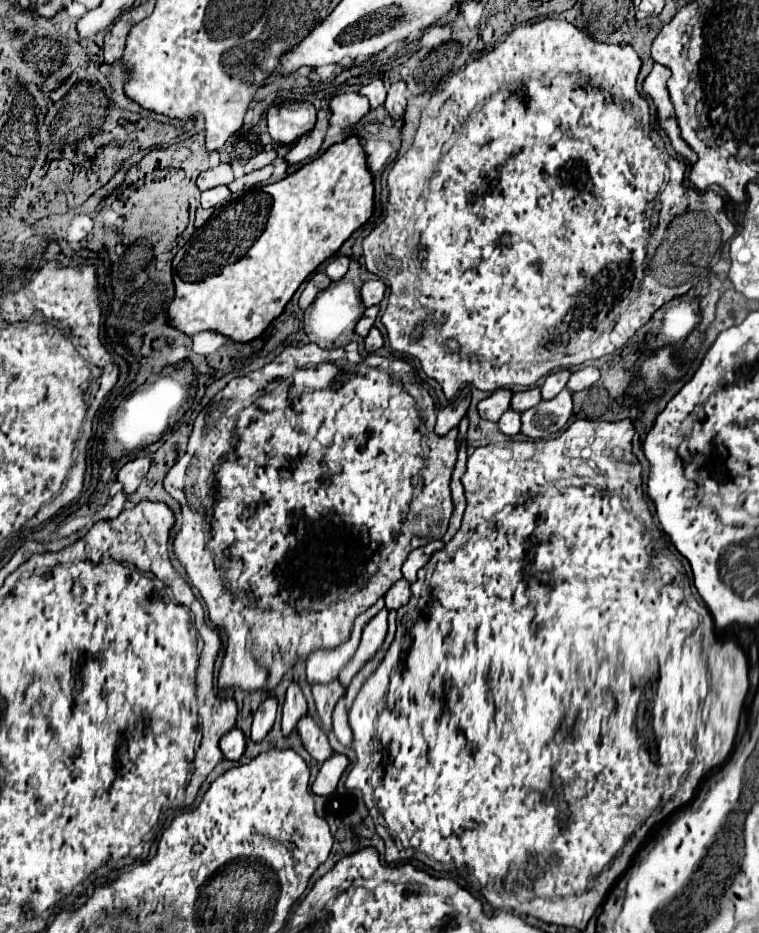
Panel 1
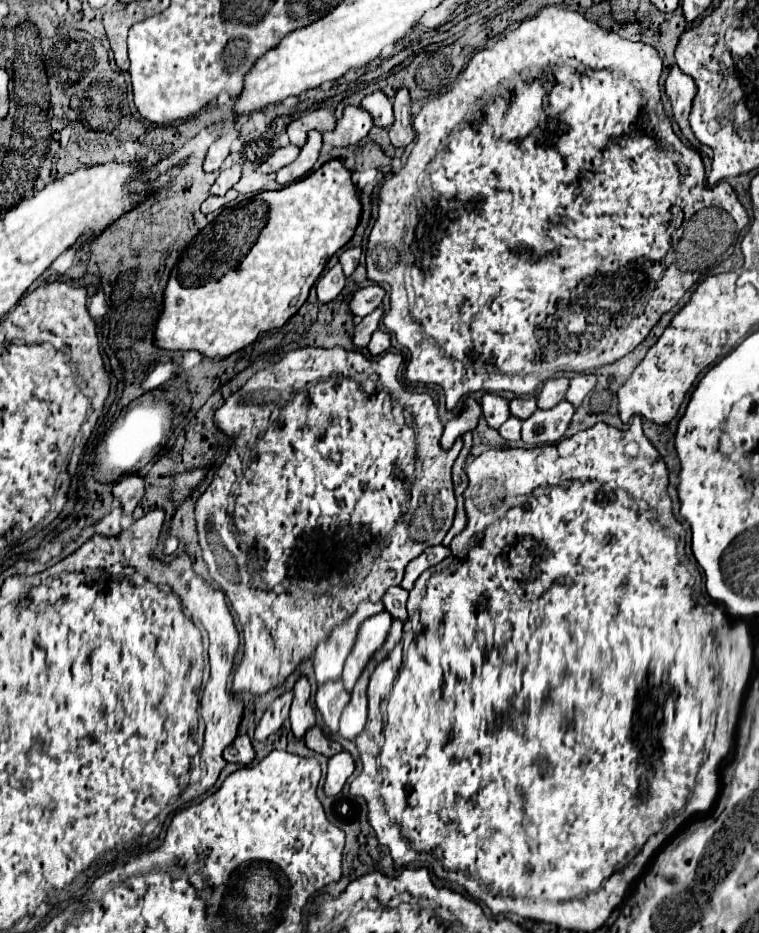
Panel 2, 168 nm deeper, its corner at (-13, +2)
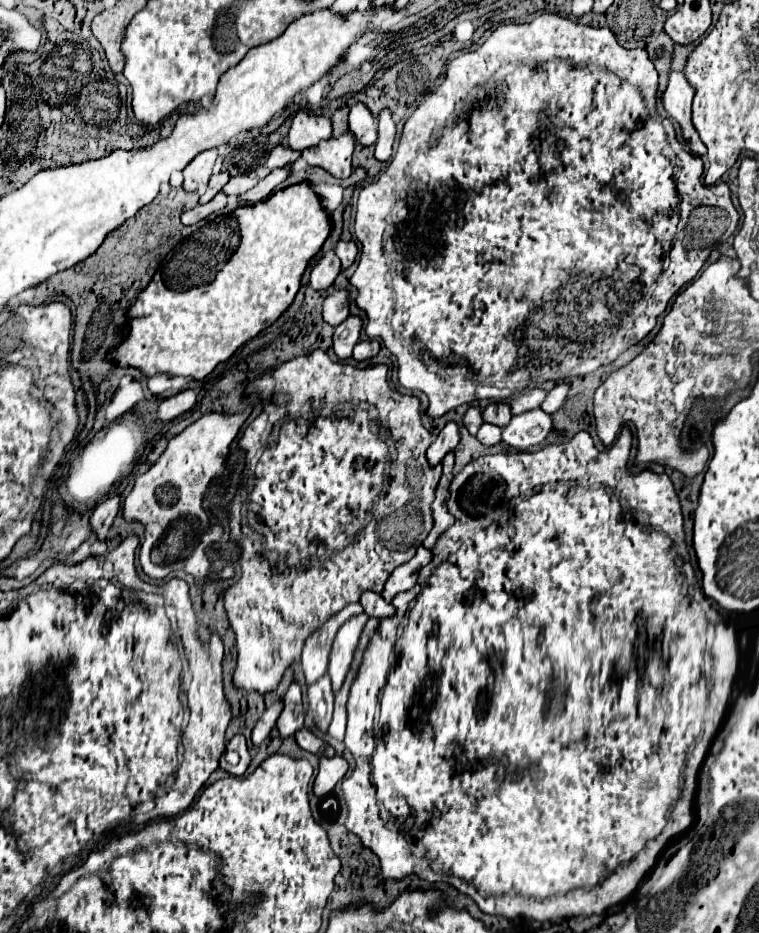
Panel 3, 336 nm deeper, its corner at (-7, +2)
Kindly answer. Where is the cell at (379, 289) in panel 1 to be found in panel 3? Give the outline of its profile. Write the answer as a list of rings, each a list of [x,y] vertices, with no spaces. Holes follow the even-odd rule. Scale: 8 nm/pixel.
[[[339,290],[327,296],[323,306],[323,318],[331,326],[339,326],[349,316],[349,292]]]

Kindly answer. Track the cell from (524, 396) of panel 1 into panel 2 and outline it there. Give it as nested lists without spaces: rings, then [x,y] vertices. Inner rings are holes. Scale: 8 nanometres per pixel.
[[[529,396],[529,398],[513,398],[513,400],[509,402],[509,412],[511,412],[511,416],[515,416],[515,418],[519,418],[519,420],[525,420],[525,418],[531,416],[535,410],[537,410],[537,408],[535,408],[535,398],[533,398],[533,396]]]

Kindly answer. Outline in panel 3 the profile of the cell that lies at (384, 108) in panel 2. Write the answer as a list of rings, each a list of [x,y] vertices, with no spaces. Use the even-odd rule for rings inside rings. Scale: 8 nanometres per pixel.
[[[361,102],[351,106],[349,112],[349,130],[357,138],[357,142],[369,146],[377,140],[377,120],[369,114],[369,108]]]

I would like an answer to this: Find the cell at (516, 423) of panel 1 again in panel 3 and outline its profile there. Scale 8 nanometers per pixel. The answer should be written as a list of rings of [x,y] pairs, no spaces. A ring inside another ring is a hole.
[[[483,424],[477,432],[477,438],[485,444],[485,446],[493,446],[497,442],[501,442],[501,432],[503,428],[497,428],[495,424]]]

